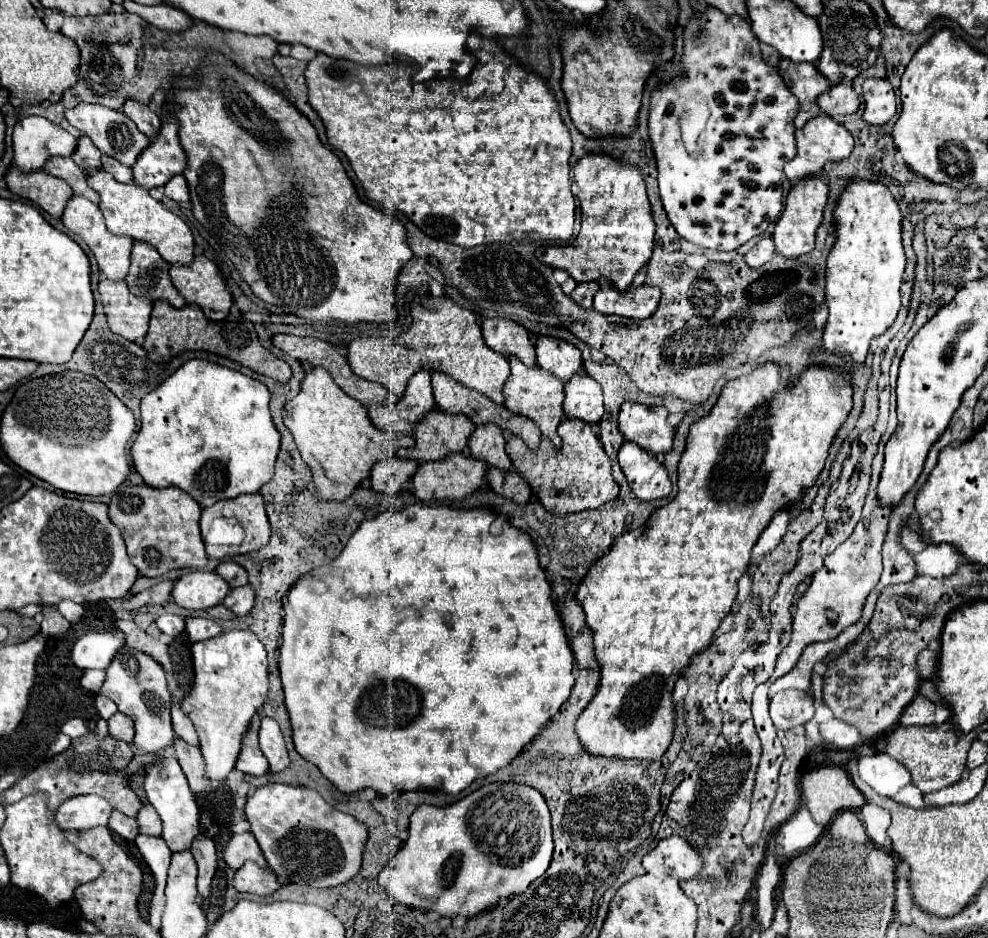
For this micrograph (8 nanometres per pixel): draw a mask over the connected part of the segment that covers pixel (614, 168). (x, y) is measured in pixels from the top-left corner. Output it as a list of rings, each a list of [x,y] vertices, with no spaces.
[[[587,153],[573,165],[573,181],[579,187],[581,207],[581,231],[563,249],[537,249],[537,259],[549,267],[569,271],[569,275],[581,281],[611,281],[619,291],[629,289],[635,273],[649,261],[653,251],[655,221],[651,217],[649,199],[639,167],[629,161],[615,159],[607,153]]]

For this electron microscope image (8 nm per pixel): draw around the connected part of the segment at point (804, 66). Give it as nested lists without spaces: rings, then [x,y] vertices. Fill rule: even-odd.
[[[781,59],[779,73],[789,87],[789,91],[799,99],[799,113],[795,117],[795,127],[803,127],[811,117],[821,113],[817,105],[817,95],[827,91],[831,83],[817,71],[813,63],[787,63]]]

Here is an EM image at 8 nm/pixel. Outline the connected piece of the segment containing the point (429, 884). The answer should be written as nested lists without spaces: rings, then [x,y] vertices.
[[[487,783],[453,805],[419,805],[411,815],[409,837],[395,857],[381,869],[379,885],[407,907],[437,911],[443,917],[473,917],[503,897],[523,893],[533,879],[543,875],[553,855],[551,815],[543,793],[523,783]]]

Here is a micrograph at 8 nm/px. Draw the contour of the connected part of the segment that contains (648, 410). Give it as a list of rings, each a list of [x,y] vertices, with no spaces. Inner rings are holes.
[[[623,403],[619,411],[619,431],[627,441],[637,443],[651,455],[667,453],[673,447],[675,427],[667,421],[665,407],[647,407],[641,403]]]

